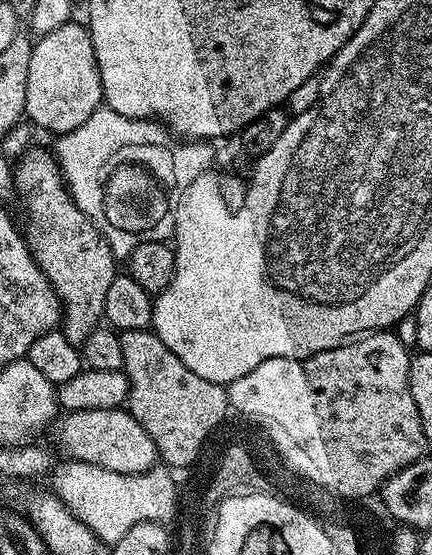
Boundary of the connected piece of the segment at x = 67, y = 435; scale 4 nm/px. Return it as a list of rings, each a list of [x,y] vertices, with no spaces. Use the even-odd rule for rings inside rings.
[[[121,407],[65,411],[56,420],[56,427],[57,443],[70,460],[81,460],[121,474],[143,474],[158,466],[155,441],[151,441],[147,429]]]

